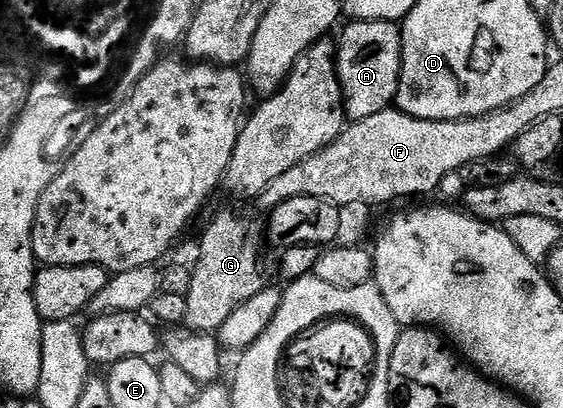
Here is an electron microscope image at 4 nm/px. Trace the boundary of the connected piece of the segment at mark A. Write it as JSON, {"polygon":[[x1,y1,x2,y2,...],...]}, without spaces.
{"polygon":[[349,20,348,26,340,33,340,42,335,42,334,81,338,86,339,96,342,98,343,111,349,122,370,119,370,115,378,115,383,109,389,108,396,99,396,84,400,78,400,58,398,56,398,25,395,21,354,21]]}

